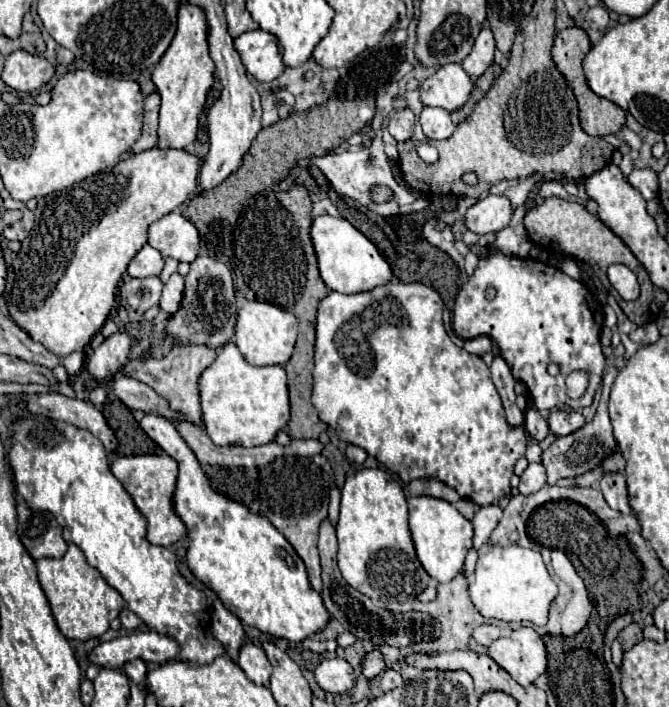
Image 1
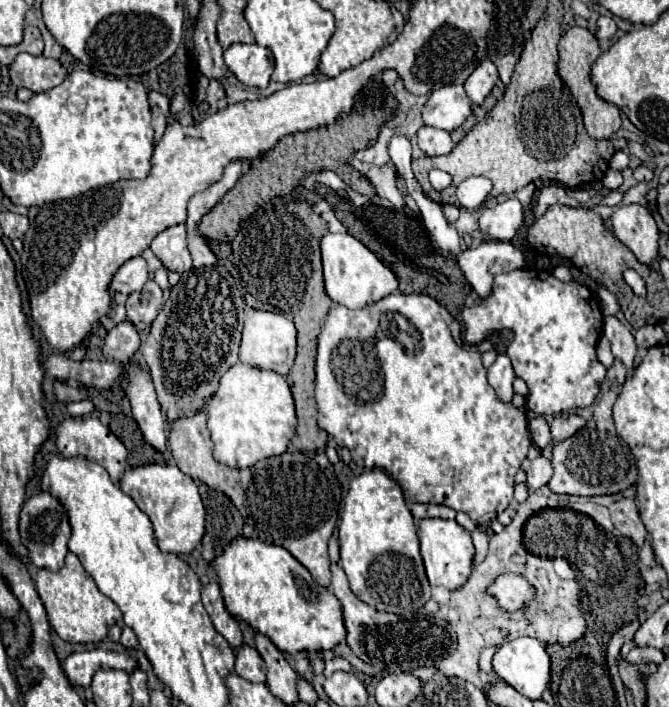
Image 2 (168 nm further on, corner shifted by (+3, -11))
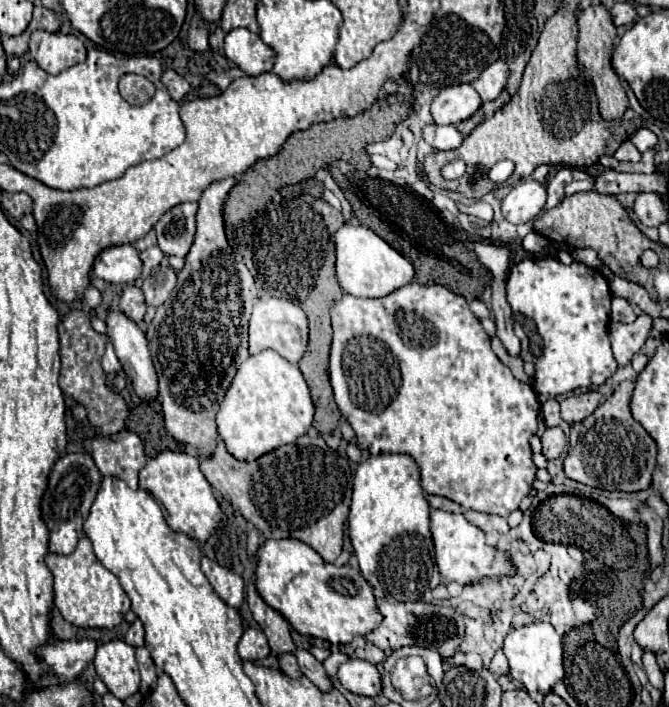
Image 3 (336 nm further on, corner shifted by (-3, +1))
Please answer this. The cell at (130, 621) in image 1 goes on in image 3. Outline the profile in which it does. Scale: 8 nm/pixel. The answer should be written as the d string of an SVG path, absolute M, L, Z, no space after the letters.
M135 620L129 628L129 632L125 634L125 642L131 646L143 646L143 624L139 620Z

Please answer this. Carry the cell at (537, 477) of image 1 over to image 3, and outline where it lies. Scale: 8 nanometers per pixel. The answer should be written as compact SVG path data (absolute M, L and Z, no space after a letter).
M559 426L547 428L541 436L541 442L543 442L543 454L547 460L555 460L567 446L567 438Z

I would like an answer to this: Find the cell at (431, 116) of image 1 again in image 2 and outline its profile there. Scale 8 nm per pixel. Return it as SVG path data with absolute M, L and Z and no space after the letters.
M421 126L417 132L417 144L427 156L439 156L439 154L449 154L453 150L453 140L449 132L433 126Z

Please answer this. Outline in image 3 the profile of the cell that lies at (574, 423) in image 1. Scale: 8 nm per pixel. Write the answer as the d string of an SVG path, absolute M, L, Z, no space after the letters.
M585 392L579 396L569 396L561 402L561 418L569 424L581 422L599 406L601 400L603 400L603 394L599 392Z

